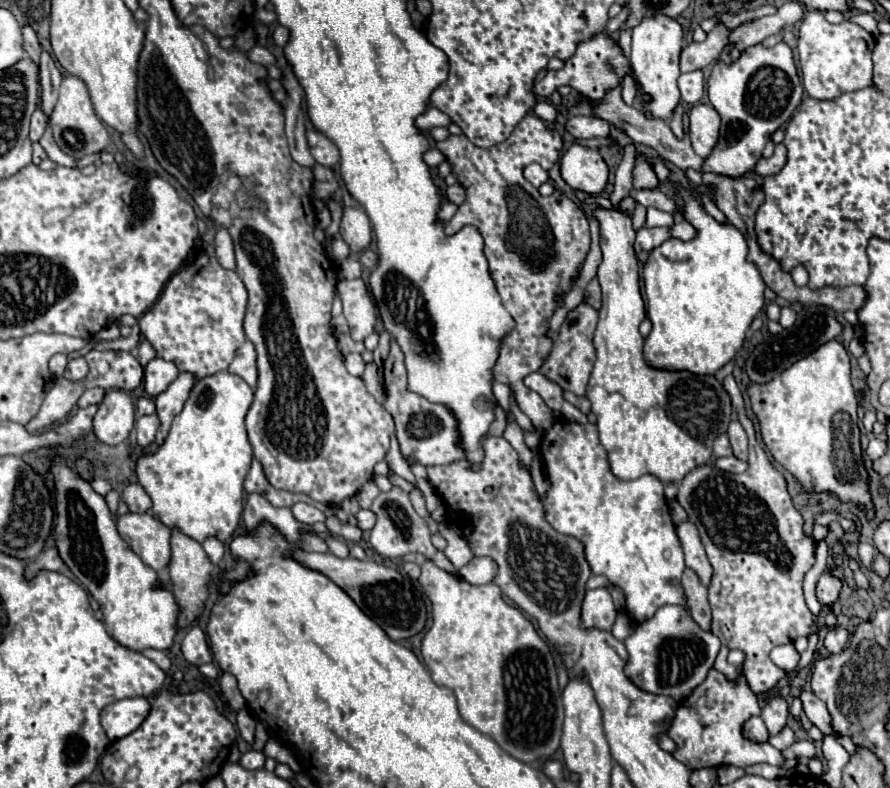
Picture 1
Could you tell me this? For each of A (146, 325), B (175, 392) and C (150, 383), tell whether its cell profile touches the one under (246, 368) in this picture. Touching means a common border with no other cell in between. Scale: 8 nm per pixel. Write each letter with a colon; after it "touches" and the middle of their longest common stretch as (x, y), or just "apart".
A: touches (235, 354)
B: apart
C: apart

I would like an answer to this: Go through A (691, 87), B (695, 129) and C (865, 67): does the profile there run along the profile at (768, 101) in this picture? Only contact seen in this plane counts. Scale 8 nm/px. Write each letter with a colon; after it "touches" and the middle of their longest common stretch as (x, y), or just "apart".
A: touches (705, 87)
B: touches (718, 129)
C: touches (799, 73)

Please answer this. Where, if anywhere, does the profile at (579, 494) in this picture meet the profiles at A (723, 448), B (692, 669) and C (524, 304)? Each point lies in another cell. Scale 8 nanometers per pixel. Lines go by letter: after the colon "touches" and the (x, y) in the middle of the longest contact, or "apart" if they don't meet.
A: apart
B: touches (662, 607)
C: touches (549, 428)

